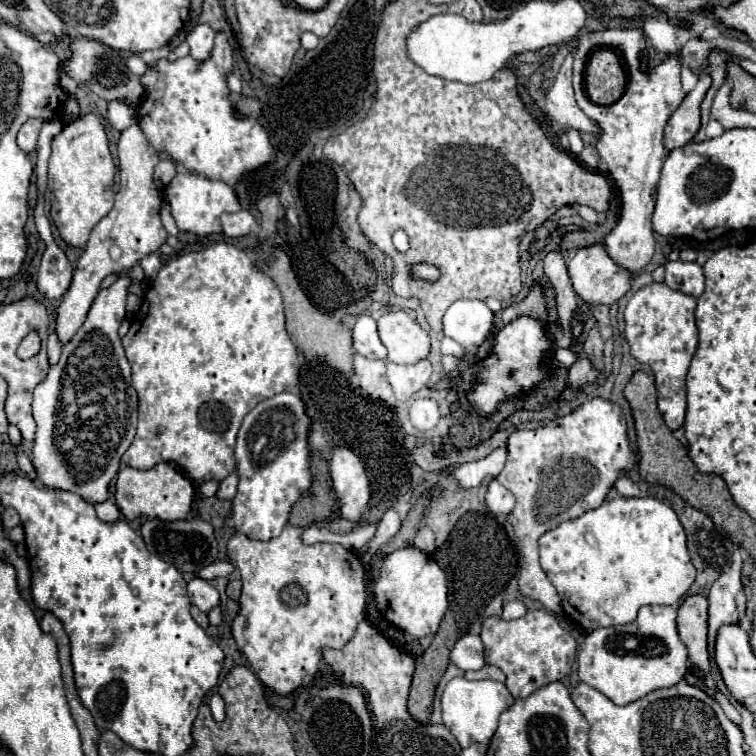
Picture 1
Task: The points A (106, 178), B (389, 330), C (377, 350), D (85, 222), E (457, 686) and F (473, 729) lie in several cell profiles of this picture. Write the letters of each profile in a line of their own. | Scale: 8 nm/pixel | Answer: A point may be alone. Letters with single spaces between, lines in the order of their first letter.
A D
B
C
E F

